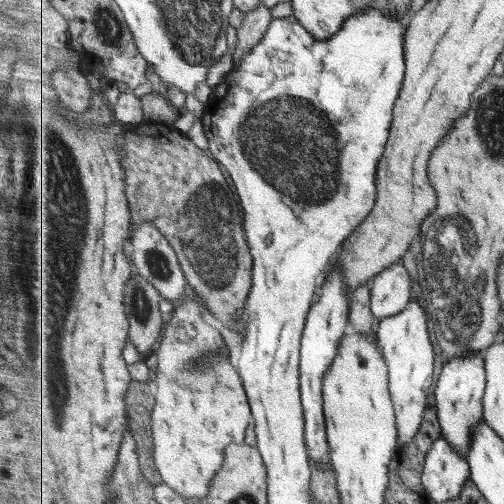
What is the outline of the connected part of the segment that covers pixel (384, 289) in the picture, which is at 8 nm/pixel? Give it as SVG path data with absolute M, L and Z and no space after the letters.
M399 263L375 276L370 282L371 309L378 321L397 316L411 304L413 280L407 268Z

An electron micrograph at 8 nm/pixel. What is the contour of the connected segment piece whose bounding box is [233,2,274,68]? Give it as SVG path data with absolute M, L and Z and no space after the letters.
M262 2L255 10L245 14L238 31L238 42L233 54L233 68L241 66L241 58L259 44L259 40L268 32L269 25L274 18L271 16L270 8L265 7Z

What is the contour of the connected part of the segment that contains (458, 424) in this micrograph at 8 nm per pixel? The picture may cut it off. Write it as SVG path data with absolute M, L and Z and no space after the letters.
M479 350L475 354L444 363L439 385L434 394L439 410L439 422L443 428L442 438L453 444L453 450L461 452L461 456L465 458L468 458L471 450L475 426L484 420L484 396L487 384L484 358L484 353Z

